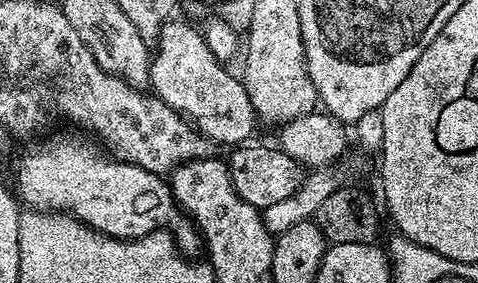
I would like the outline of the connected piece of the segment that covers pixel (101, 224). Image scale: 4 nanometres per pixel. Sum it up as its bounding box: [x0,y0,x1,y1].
[17,135,204,258]

